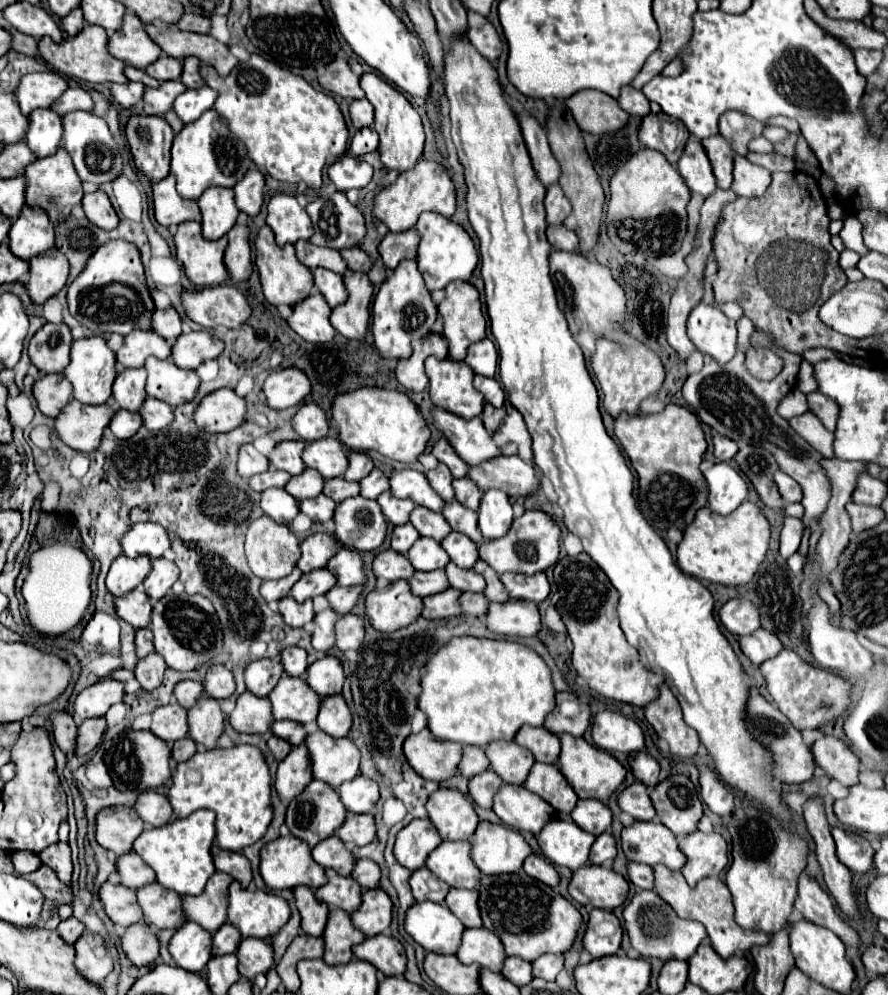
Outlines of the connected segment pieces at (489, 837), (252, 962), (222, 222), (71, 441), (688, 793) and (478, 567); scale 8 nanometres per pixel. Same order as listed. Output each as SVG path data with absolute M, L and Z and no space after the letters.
M479 821L471 843L471 859L481 873L515 873L521 869L529 853L531 847L519 831L493 825L489 821Z
M243 939L235 955L239 959L239 973L247 979L253 979L259 973L267 973L273 965L273 949L271 943L265 939Z
M209 187L199 197L199 209L203 215L203 237L221 239L233 225L239 215L239 209L233 201L233 191L225 187Z
M69 401L55 417L59 439L75 451L89 453L99 447L103 429L109 425L113 411L107 405L81 405Z
M669 775L659 781L651 791L651 801L657 811L657 819L681 839L697 829L697 821L703 815L703 803L697 797L695 785L685 775Z
M477 561L475 565L473 565L473 571L477 571L479 575L483 575L485 577L485 581L487 581L487 587L485 587L485 591L483 591L483 595L489 599L489 601L497 601L497 603L503 603L503 601L507 601L509 599L509 593L505 591L505 587L503 587L503 583L499 581L499 575L487 565L487 563L483 563L483 561Z

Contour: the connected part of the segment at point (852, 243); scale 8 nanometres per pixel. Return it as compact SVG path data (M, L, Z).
M845 217L843 223L845 225L843 225L839 237L843 239L845 247L851 249L851 251L855 251L855 253L859 253L859 255L867 255L869 249L863 243L863 235L861 235L861 229L857 227L857 219L855 217Z

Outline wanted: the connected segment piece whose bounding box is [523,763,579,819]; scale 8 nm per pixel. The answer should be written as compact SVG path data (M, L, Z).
M535 763L531 767L531 773L529 773L527 781L523 783L523 787L529 789L531 793L539 795L541 799L545 799L549 805L553 805L563 819L569 817L569 813L573 811L573 807L579 801L579 797L575 795L571 785L565 781L565 777L557 769L557 765Z

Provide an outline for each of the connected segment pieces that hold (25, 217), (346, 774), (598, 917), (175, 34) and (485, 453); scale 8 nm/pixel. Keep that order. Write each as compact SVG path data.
M23 207L21 215L15 219L15 223L9 229L9 249L15 257L29 261L33 255L41 255L47 249L53 247L53 225L49 223L49 217L45 215L45 211L41 209L31 209L31 207Z
M313 731L303 745L309 751L313 777L337 789L341 783L359 775L359 749L351 739L333 739L323 731Z
M593 909L583 935L583 949L593 957L607 957L619 951L623 929L611 911Z
M147 25L145 31L161 47L165 55L175 59L197 57L201 61L211 63L221 77L229 75L229 71L237 65L237 59L229 53L227 45L219 45L211 35L185 33L173 27L169 27L167 31L157 31L155 25Z
M435 407L433 425L447 437L451 447L467 465L481 465L483 461L501 455L479 417L465 421L463 417Z

